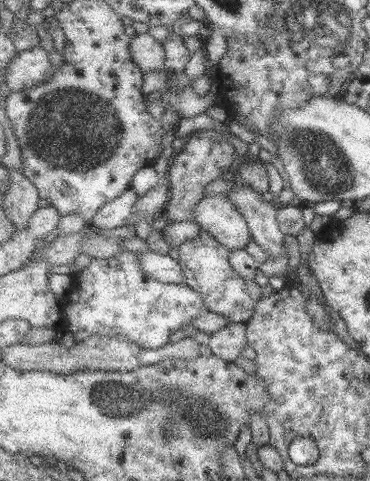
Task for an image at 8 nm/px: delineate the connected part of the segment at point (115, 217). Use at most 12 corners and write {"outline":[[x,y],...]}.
{"outline":[[132,189],[103,205],[90,226],[123,227],[132,215],[137,193]]}

